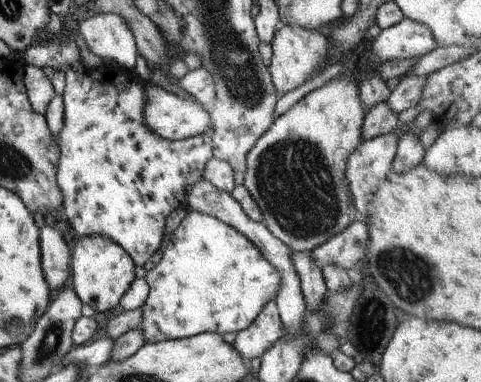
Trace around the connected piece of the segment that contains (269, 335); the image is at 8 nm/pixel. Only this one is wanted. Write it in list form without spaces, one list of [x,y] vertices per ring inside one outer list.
[[[271,300],[249,326],[235,335],[231,346],[246,363],[255,363],[279,336],[282,336],[282,325],[275,302]]]

